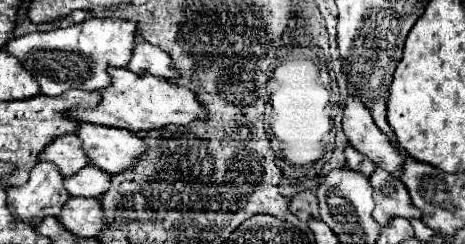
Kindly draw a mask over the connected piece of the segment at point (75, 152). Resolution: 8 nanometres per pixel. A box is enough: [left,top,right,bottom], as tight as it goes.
[41,135,91,175]

